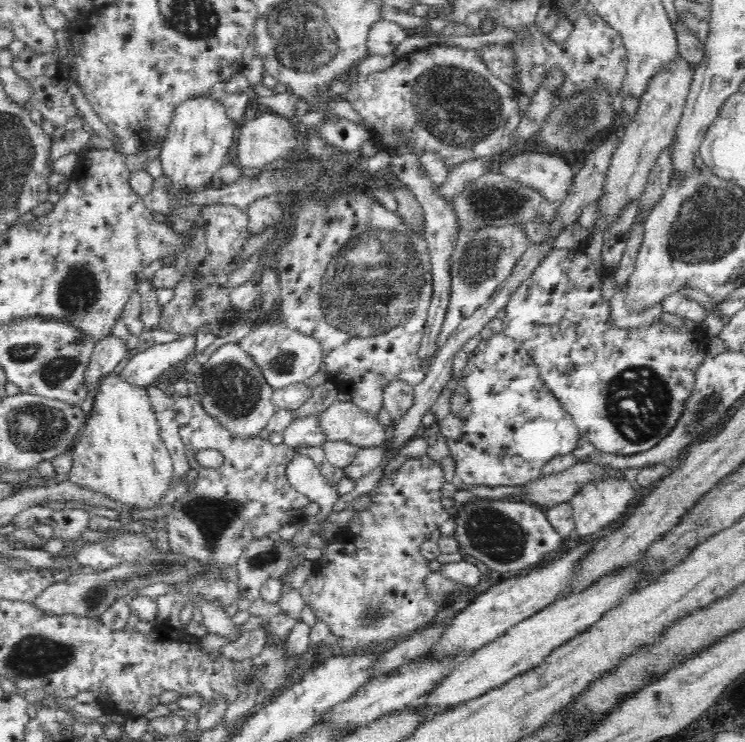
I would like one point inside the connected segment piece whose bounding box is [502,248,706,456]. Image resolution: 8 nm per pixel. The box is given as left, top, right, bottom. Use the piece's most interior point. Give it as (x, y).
(624, 389)

